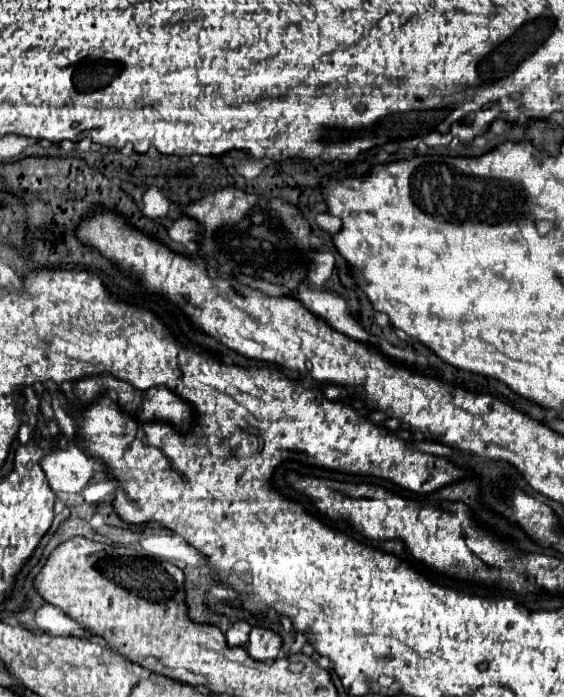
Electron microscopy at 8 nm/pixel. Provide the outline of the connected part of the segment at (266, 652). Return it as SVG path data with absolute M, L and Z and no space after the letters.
M253 627L251 637L249 637L249 645L247 645L247 653L253 659L273 661L279 655L279 649L281 649L279 635L275 635L269 629L263 629L263 627Z

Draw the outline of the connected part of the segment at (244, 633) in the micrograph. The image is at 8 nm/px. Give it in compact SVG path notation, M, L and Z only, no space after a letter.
M245 621L235 623L235 625L225 633L227 645L229 645L229 647L245 647L245 645L247 645L249 631L251 631L251 625L249 625L249 623L245 623Z

